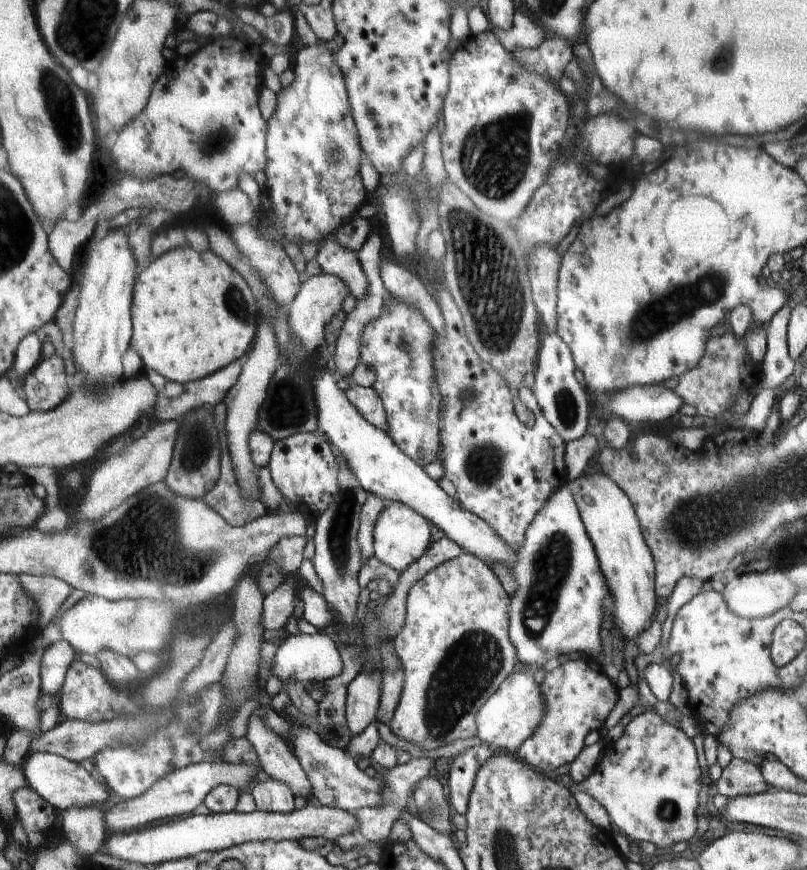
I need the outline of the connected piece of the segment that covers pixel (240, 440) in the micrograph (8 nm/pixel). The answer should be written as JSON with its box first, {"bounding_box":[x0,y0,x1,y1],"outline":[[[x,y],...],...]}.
{"bounding_box":[223,314,280,500],"outline":[[[264,314],[260,316],[259,333],[256,334],[256,344],[252,346],[252,350],[247,355],[244,368],[240,378],[234,382],[234,386],[230,387],[223,403],[226,404],[227,416],[225,420],[225,435],[228,442],[228,452],[230,452],[230,460],[232,460],[232,468],[236,472],[236,480],[238,486],[242,490],[242,498],[252,498],[252,500],[260,500],[260,480],[258,480],[258,466],[252,462],[252,454],[250,454],[250,434],[256,429],[256,421],[258,420],[259,410],[264,400],[267,398],[268,388],[272,381],[272,374],[276,372],[276,366],[279,364],[280,350],[278,350],[278,342],[276,336],[270,328],[270,322],[264,318]]]}

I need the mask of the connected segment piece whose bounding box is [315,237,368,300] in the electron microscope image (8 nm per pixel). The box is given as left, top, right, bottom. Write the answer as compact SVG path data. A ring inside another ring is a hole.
M336 237L324 238L324 245L316 256L322 273L336 275L343 280L354 298L360 300L368 292L368 281L362 270L359 256L353 250L336 243Z

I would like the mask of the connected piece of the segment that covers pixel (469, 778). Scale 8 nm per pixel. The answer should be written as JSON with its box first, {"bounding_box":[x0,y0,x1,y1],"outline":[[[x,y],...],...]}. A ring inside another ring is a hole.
{"bounding_box":[448,744,495,815],"outline":[[[488,744],[470,747],[469,750],[454,758],[448,773],[448,788],[450,788],[450,801],[454,810],[460,815],[467,814],[471,793],[475,787],[476,774],[480,766],[492,758],[495,751]]]}

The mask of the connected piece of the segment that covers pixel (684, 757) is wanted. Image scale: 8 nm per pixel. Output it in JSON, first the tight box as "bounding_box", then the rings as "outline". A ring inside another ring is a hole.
{"bounding_box":[575,708,700,848],"outline":[[[649,708],[631,718],[622,736],[609,744],[594,772],[575,788],[594,796],[622,835],[638,843],[646,840],[657,848],[670,848],[696,834],[700,776],[692,740]]]}

